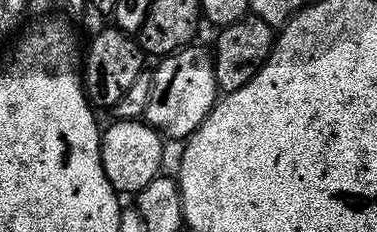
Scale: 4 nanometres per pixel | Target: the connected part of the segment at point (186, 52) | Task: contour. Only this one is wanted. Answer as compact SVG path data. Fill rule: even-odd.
M189 45L173 55L165 55L152 71L150 101L146 101L146 113L143 120L165 140L187 140L189 135L202 125L202 121L211 113L212 106L218 101L218 88L214 77L214 65L211 54L197 45Z

